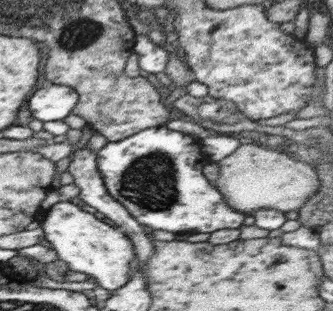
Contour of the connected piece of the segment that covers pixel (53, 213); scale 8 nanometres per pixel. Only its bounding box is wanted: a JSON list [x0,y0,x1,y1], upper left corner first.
[42,201,136,292]

